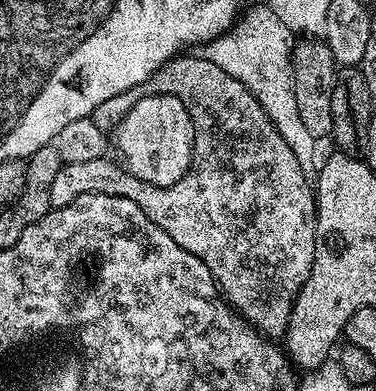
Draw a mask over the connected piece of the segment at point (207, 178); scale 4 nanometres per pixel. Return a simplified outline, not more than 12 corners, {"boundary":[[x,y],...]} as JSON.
{"boundary":[[183,53],[95,110],[177,96],[185,177],[65,163],[52,208],[133,201],[286,336],[313,269],[315,193],[257,97]]}

